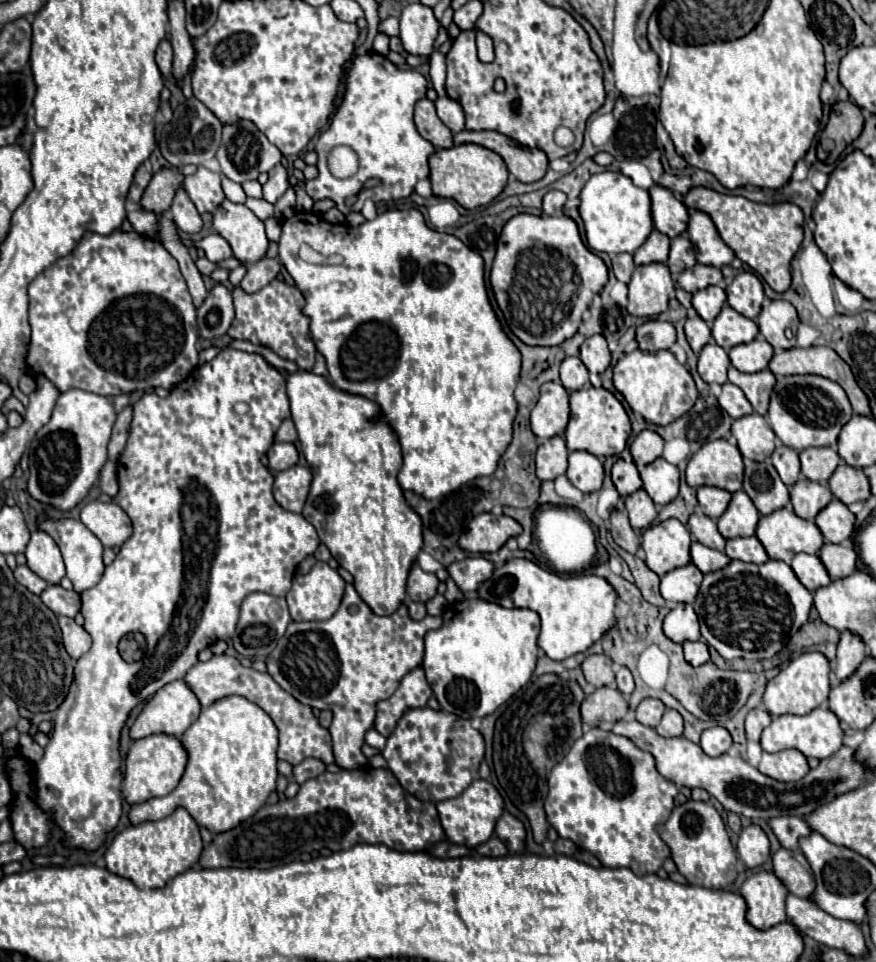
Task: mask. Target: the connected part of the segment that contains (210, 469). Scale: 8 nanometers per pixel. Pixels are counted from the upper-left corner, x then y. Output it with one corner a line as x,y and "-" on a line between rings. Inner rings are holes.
225,348
221,350
211,362
197,366
189,372
189,376
175,384
169,392
167,398
159,398
155,392
145,392
133,406
133,422
131,422
131,432
129,432
129,440
125,450
121,452
119,460
117,460
117,478
119,478
119,492
117,496
113,496
113,502
117,502
131,518
133,522
133,534
131,538
121,546
121,550
117,552
113,564
109,564
103,572
103,578
99,580
97,586
85,590
81,594
83,606
81,606
81,614
85,618
83,628
91,634
93,638
93,646
87,654
83,654
77,662
75,662
75,674
73,674
73,684
65,696
65,700
61,702
61,706
57,708
57,716
55,716
55,724
53,724
53,732
49,734
51,740
45,748
43,758
37,762
37,804
43,810
51,810
55,814
55,822
57,826
67,834
67,844
69,846
83,846
87,850
95,850
103,844
107,832
111,832
121,816
121,754
119,754
119,740
121,740
121,730
127,722
127,716
131,712
131,708
135,708
139,702
147,700
149,696
153,696
159,688
163,688
165,684
179,680
187,674
189,668
193,668
199,658
197,654
205,648
215,644
217,640
231,640
231,636
235,634
235,626
239,620
239,608
241,602
247,594
251,592
265,592
271,596
285,596
291,588
291,580
295,574
297,564
313,554
319,546
319,536
315,532
315,528
301,516
295,512
287,512
283,510
275,498
273,498
273,474
261,464
261,452
267,452
269,446
273,444
275,432
279,428
279,424
289,418
289,398
285,392
285,378
283,374
273,368
261,354
251,354
251,352
241,352
241,350
233,350
233,348
-
245,402
249,406
249,410
245,414
237,414
233,410
235,404
-
127,632
141,632
147,642
149,642
149,658
143,658
141,662
125,662
117,650
119,638
125,636

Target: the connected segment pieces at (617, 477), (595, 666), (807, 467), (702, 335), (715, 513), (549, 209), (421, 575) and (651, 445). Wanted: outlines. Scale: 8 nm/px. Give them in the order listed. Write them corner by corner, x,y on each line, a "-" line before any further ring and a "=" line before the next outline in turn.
619,458
613,464
611,476
613,476
613,482
615,482
621,496
629,496
641,488
641,478
639,478
637,466
633,462
625,462
623,458
=
593,654
587,656
581,664
581,670
585,674
585,680
593,686
611,686
615,682
615,672
613,672
613,660
605,654
=
831,446
807,448
799,452
799,458
801,458
801,472
813,482
827,482
841,462
841,456
=
699,316
689,318
685,322
685,334
687,334
687,340
689,340
689,344
691,344
691,348
693,348
695,354
699,354
701,348
711,342
711,328
=
701,486
697,488
697,500
699,500
699,506
701,510
717,520
725,508
729,506
729,500
731,500
731,494
727,490
721,490
721,488
713,488
713,486
=
557,190
547,192
545,198
543,198
543,212
553,216
565,204
565,200
567,200
567,196
563,192
557,192
=
415,562
407,578
407,594
415,602
427,602
437,594
437,584
437,576
431,572
423,572
=
643,430
631,444
631,454
633,454
635,464
641,468
641,466
653,462
655,458
659,458
663,452
663,444
665,444
665,440
657,432

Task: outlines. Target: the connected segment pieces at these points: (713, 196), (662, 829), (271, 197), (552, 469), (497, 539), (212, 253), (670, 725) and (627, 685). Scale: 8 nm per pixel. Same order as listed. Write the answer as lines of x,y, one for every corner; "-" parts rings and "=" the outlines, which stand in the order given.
703,186
691,188
683,200
685,206
707,212
715,222
723,242
737,254
737,258
759,272
775,292
785,292
791,286
791,260
803,240
803,212
799,206
791,202
759,204
743,196
719,194
=
687,800
677,806
665,826
659,826
659,836
671,848
671,856
677,864
677,870
695,886
703,888
725,888
737,878
737,854
725,830
725,824
709,802
=
283,164
273,166
273,170
269,170
269,180
263,186
263,198
267,202
275,204
285,194
287,188
289,188
289,184
287,184
287,170
285,170
285,166
=
555,436
537,448
537,478
539,480
555,480
557,476
567,472
567,456
569,450
565,446
565,438
=
491,512
477,514
467,530
459,536
459,548
467,552
497,552
511,536
521,534
521,524
505,514
493,516
=
207,234
205,238
201,238
197,242
197,248
203,248
205,256
211,262
221,262
221,260
227,260
227,258
233,256
233,250
231,250
229,242
219,234
=
665,710
663,714
663,720
659,722
659,726
655,728
657,734
665,736
665,738
671,738
671,736
681,736
683,734
683,718
677,710
=
621,666
617,670
617,688
621,690
621,694
625,694
625,698
629,698
629,694
633,692
633,676
627,666

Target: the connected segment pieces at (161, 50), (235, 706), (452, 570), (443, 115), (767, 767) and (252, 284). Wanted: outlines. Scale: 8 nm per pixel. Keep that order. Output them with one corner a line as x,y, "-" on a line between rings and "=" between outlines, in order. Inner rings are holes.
161,40
159,48
157,48
157,54
155,54
155,60
157,60
157,66
159,66
161,74
165,78
169,78
171,68
173,68
173,48
171,48
169,40
=
227,696
217,700
213,706
203,708
197,722
193,722
193,726
181,736
181,742
189,754
189,762
179,786
163,798
149,798
141,804
133,804
129,812
131,824
161,820
173,814
177,808
185,808
199,826
205,826
211,834
221,834
221,832
233,830
243,820
251,818
267,802
267,796
275,790
277,726
273,726
273,720
269,718
269,714
265,714
265,710
261,710
257,704
249,702
247,698
=
483,556
465,558
465,560
461,560
461,562
453,562
453,566
447,568
449,576
455,580
457,588
459,588
463,594
475,592
485,580
491,578
493,570
495,570
493,562
489,562
489,560
483,558
=
443,96
435,100
435,106
437,106
437,116
451,132
461,132
465,128
465,114
459,102
453,102
449,96
=
781,750
775,754
763,752
759,772
781,782
795,782
809,772
809,764
799,750
=
277,258
257,260
257,262
253,262
253,264
247,266
247,274
245,274
245,278
241,280
239,286
241,286
245,292
249,292
249,294
251,294
251,292
257,292
257,290
261,290
263,286
267,286
271,280
277,278
279,268
281,268
281,264
279,264

